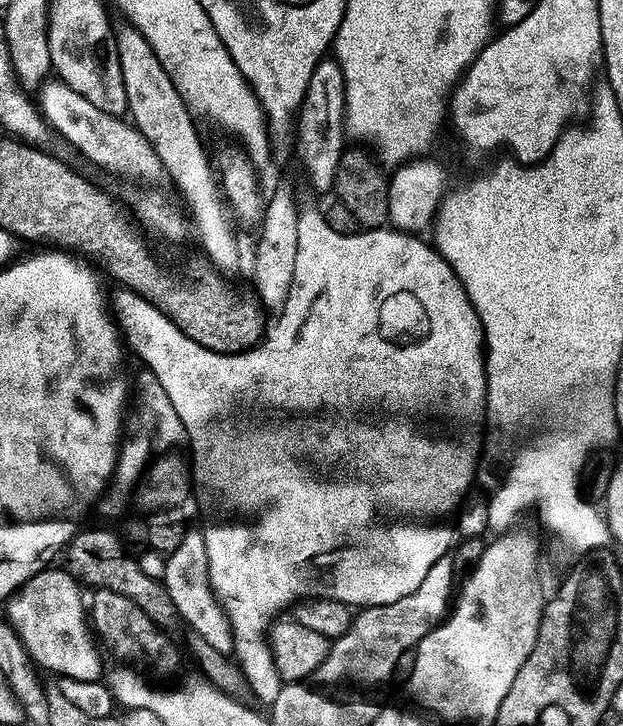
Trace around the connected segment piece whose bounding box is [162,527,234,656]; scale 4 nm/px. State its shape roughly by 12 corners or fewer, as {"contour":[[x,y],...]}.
{"contour":[[204,533],[167,553],[162,583],[177,617],[220,655],[228,613],[208,580]]}

